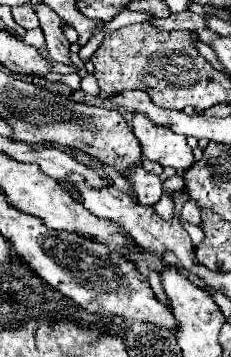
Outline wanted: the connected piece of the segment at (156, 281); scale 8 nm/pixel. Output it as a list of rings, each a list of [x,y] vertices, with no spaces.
[[[151,272],[149,274],[149,280],[148,280],[156,298],[163,302],[165,305],[170,306],[170,303],[163,291],[160,276],[157,272]]]

